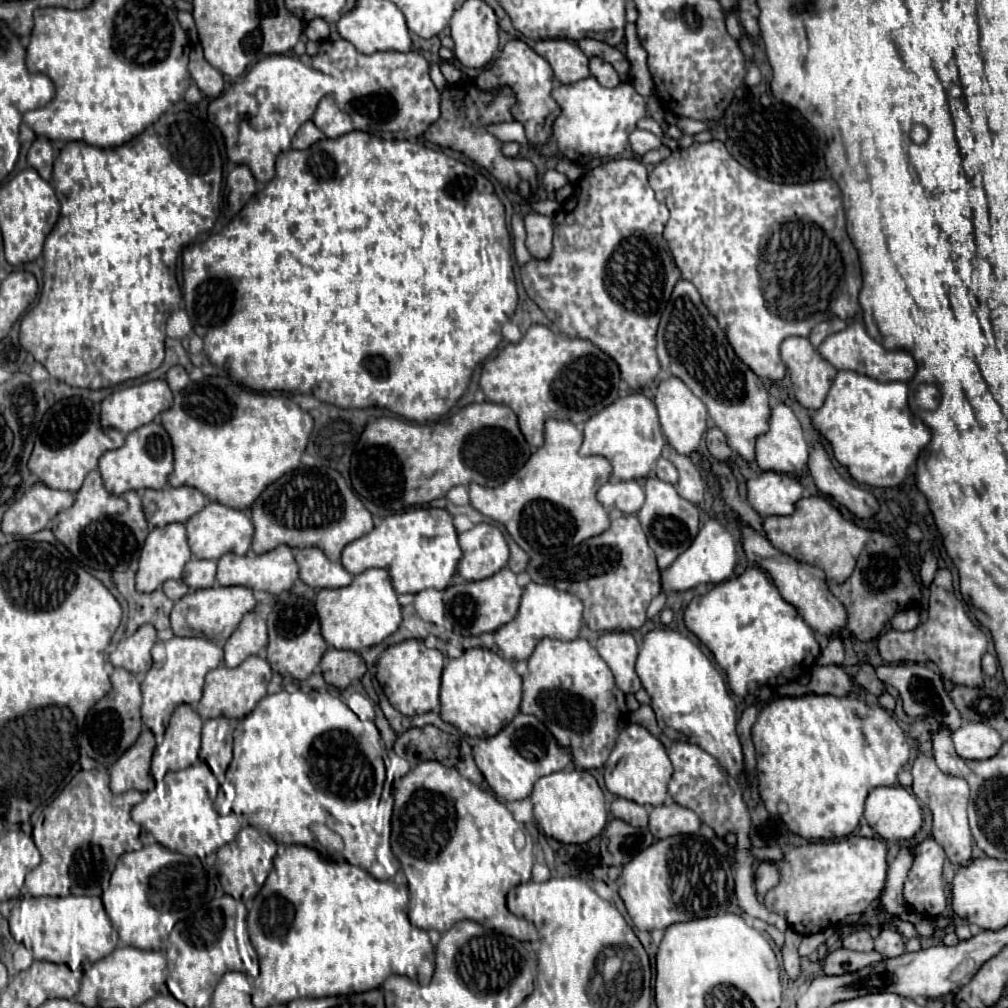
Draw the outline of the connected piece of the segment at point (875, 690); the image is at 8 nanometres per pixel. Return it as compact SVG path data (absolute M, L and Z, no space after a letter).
M863 664L863 666L859 668L855 680L857 680L857 684L861 684L865 690L869 690L869 692L875 694L875 696L879 696L881 692L885 692L885 686L883 686L883 682L877 678L875 668L873 668L871 664Z

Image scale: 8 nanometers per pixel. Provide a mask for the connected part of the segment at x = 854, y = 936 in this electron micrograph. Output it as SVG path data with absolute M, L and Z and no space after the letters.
M855 930L843 938L843 948L849 950L873 950L873 938L867 930Z

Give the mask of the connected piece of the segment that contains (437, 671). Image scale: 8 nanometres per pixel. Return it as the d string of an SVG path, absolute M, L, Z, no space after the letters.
M403 640L385 648L377 660L377 682L381 684L391 706L405 716L431 712L439 706L439 686L443 672L443 654L427 648L421 640Z

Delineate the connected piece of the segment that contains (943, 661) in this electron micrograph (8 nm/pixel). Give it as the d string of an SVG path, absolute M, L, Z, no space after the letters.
M947 568L937 570L933 584L929 586L929 622L921 622L911 632L897 632L891 630L879 638L879 654L885 662L899 662L899 660L913 660L925 662L931 660L939 666L943 678L951 680L953 684L961 686L981 686L983 672L981 672L981 658L987 648L985 634L969 620L963 610L961 600L953 594L951 586L951 572Z

